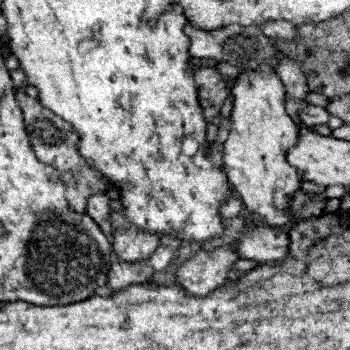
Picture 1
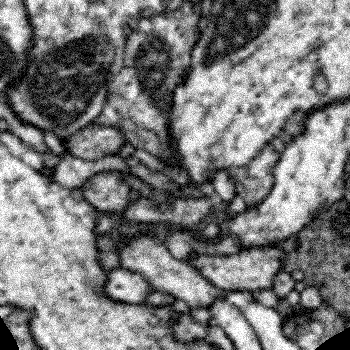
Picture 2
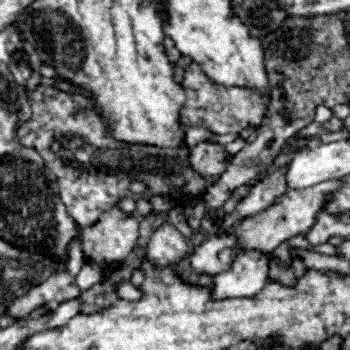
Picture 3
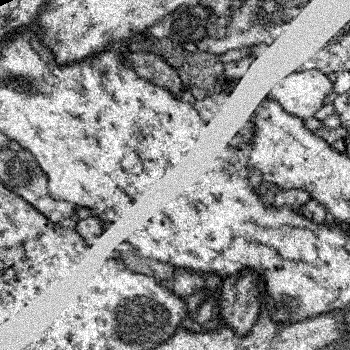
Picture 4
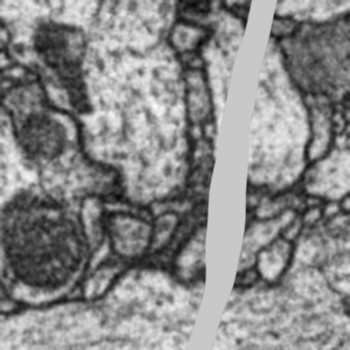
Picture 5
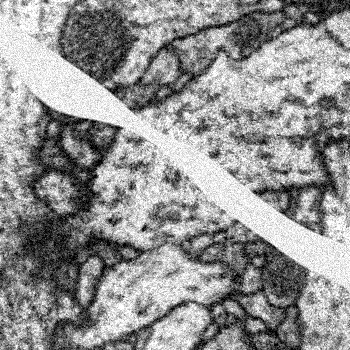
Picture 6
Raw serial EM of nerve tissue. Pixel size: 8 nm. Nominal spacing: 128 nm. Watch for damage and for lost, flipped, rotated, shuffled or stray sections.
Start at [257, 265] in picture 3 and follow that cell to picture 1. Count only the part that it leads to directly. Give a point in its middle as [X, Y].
[262, 245]

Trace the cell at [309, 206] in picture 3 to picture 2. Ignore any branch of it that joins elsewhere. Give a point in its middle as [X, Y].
[165, 275]

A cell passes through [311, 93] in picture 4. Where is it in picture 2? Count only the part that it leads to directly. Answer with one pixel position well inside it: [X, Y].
[239, 331]

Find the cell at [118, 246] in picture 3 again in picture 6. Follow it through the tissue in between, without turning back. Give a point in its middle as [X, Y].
[164, 70]

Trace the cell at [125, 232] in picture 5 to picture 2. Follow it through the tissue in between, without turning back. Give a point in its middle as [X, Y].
[107, 192]

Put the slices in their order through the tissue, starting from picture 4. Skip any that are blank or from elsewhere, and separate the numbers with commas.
4, 6, 1, 5, 2, 3

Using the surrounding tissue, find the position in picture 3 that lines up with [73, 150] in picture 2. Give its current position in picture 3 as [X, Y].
[107, 255]

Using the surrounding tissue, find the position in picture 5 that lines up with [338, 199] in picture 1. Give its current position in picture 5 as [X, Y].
[344, 200]

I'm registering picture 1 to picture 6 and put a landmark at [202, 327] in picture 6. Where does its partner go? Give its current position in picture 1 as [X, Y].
[315, 128]

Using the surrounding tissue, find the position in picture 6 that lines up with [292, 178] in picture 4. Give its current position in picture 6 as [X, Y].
[107, 294]

